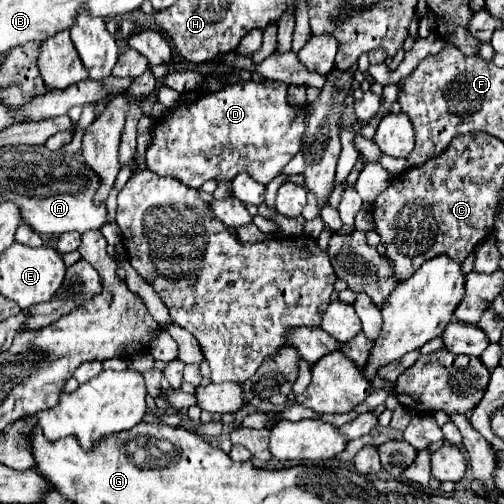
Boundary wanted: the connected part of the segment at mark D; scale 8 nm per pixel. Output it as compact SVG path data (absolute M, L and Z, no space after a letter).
M254 80L224 84L220 90L208 92L194 102L178 104L154 124L146 164L156 176L172 176L190 188L200 188L206 180L234 180L240 172L248 172L260 184L268 184L300 150L302 134L304 108L288 104L284 84Z

